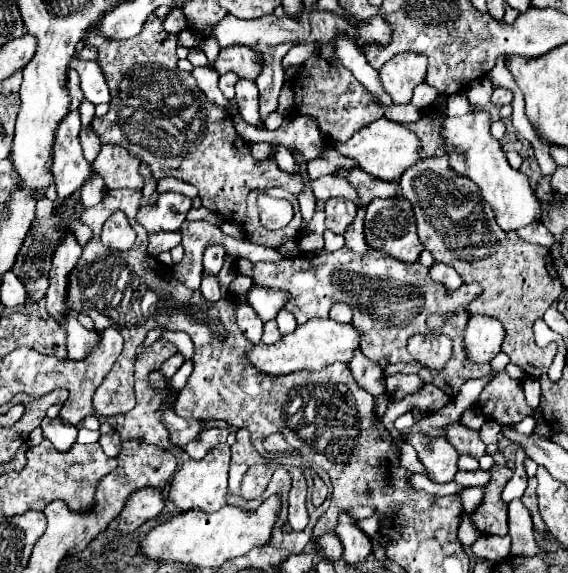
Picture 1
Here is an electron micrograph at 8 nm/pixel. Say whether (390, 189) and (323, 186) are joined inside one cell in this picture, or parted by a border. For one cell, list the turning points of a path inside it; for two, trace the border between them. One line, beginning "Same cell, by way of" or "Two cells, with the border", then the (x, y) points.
Two cells, with the border (334, 174), (336, 177), (346, 180), (356, 190), (359, 206)

